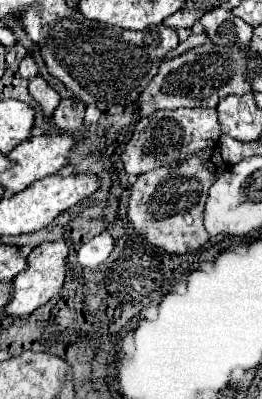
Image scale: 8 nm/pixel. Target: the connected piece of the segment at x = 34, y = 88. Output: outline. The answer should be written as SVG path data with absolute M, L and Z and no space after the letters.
M39 74L39 76L35 76L35 78L29 82L29 94L33 96L35 102L41 104L41 108L43 108L43 112L45 112L45 118L51 118L53 110L57 108L59 100L61 100L61 96L57 94L57 90L55 90L53 86L49 86L47 80Z

